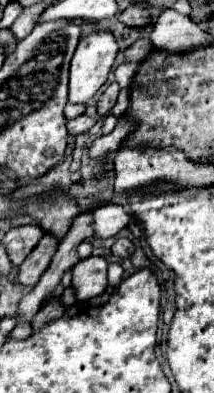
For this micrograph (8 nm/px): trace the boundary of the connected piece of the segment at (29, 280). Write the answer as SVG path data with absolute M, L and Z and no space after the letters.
M45 234L41 242L33 248L33 252L25 258L25 262L19 266L19 282L23 286L35 286L41 274L47 270L55 250L57 250L57 238Z

